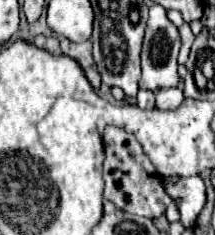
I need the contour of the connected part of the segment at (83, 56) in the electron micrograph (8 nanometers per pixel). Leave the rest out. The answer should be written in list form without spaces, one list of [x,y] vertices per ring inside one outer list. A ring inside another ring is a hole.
[[[59,37],[59,43],[61,43],[63,53],[79,63],[79,67],[83,69],[85,77],[89,79],[89,83],[91,83],[95,89],[99,89],[99,85],[101,85],[101,77],[99,77],[99,73],[97,73],[95,61],[93,61],[93,57],[91,57],[91,41],[71,43],[69,39]]]

